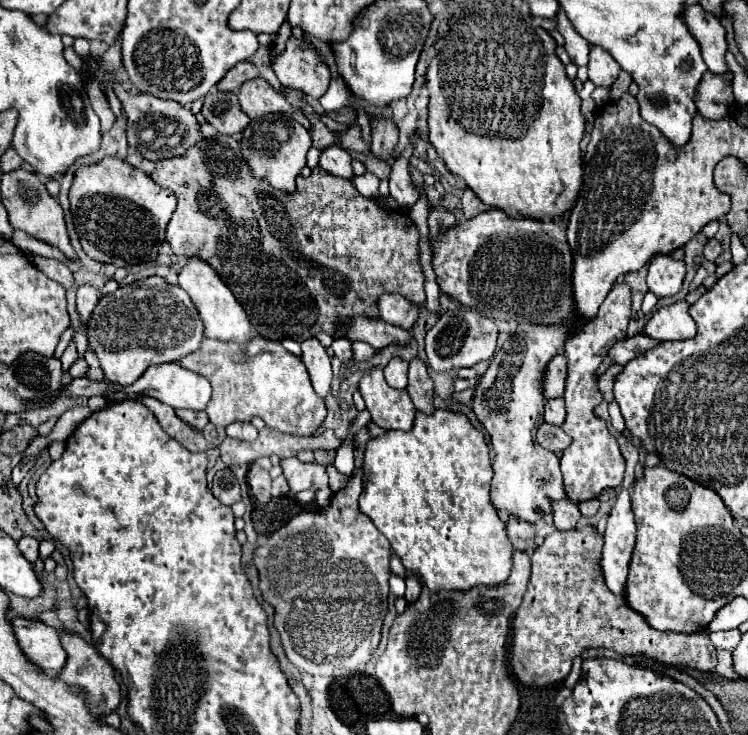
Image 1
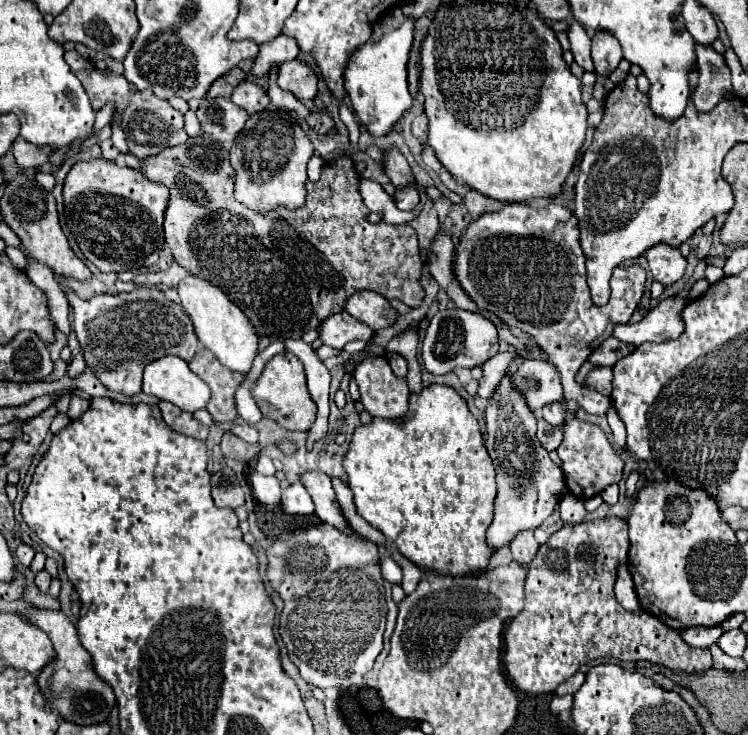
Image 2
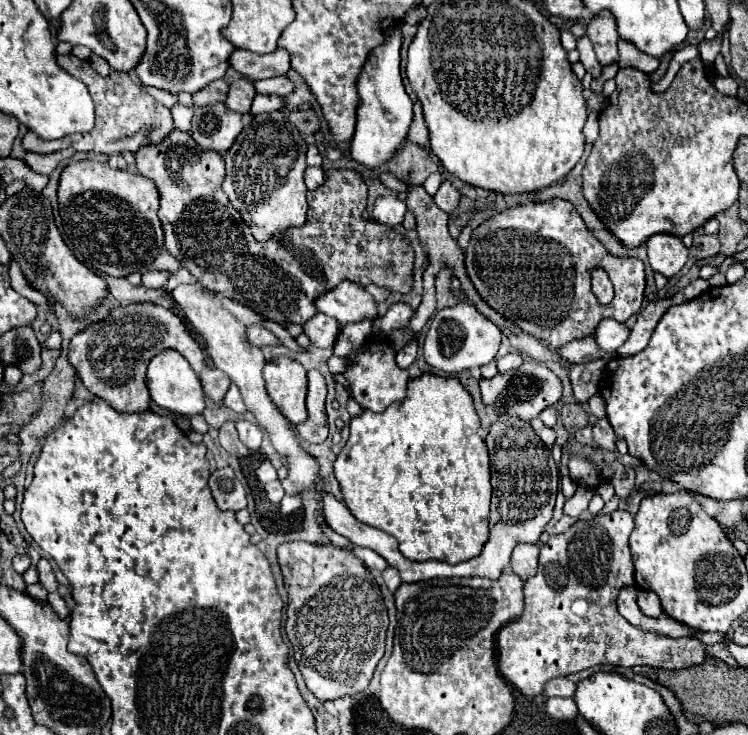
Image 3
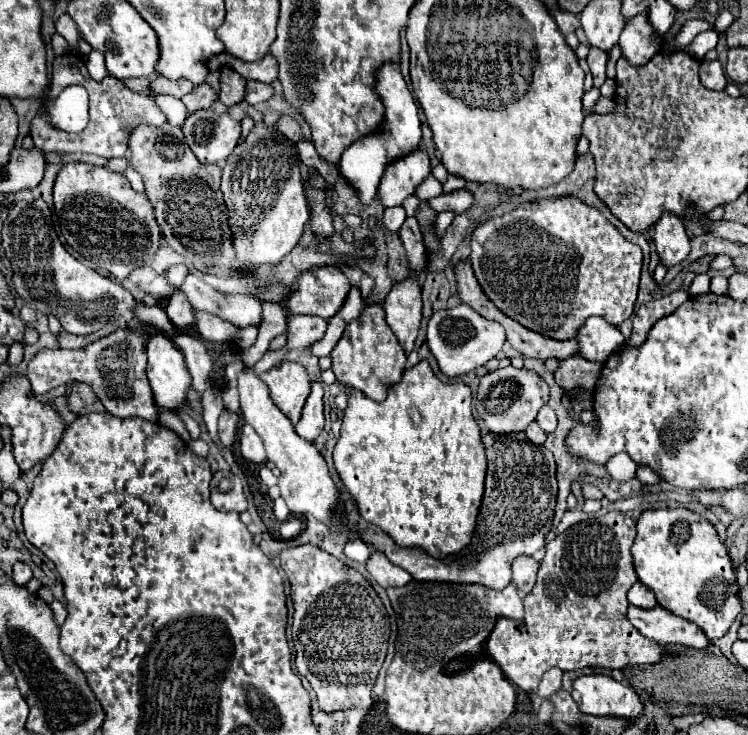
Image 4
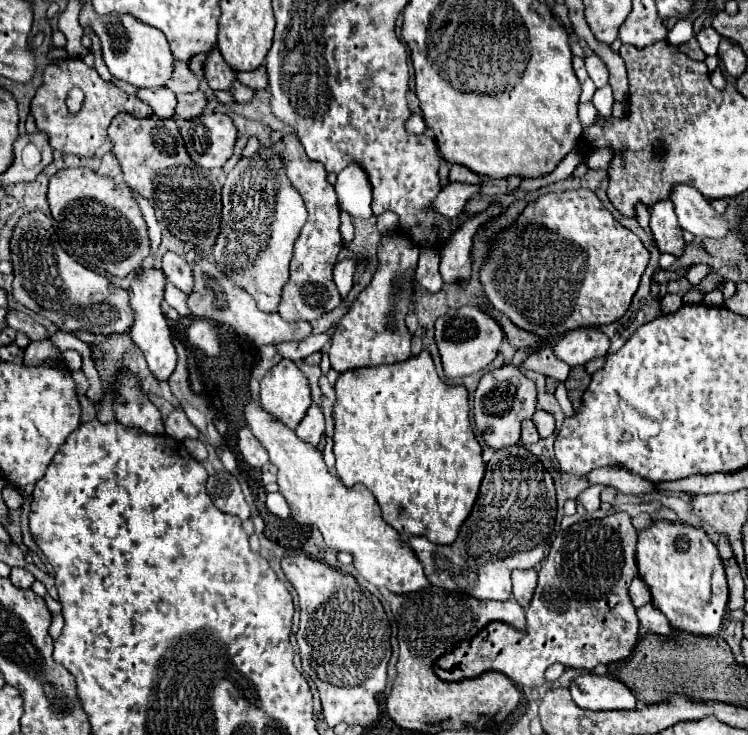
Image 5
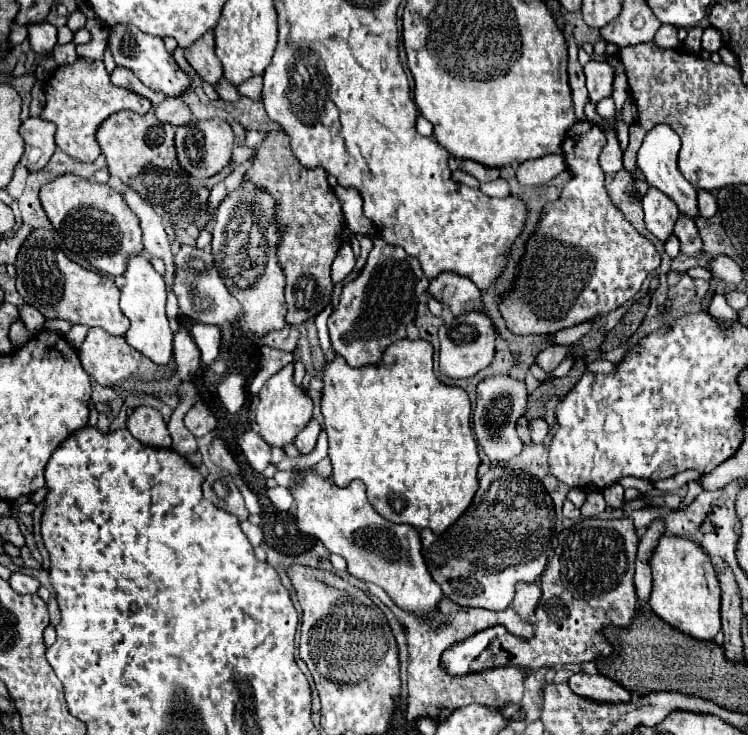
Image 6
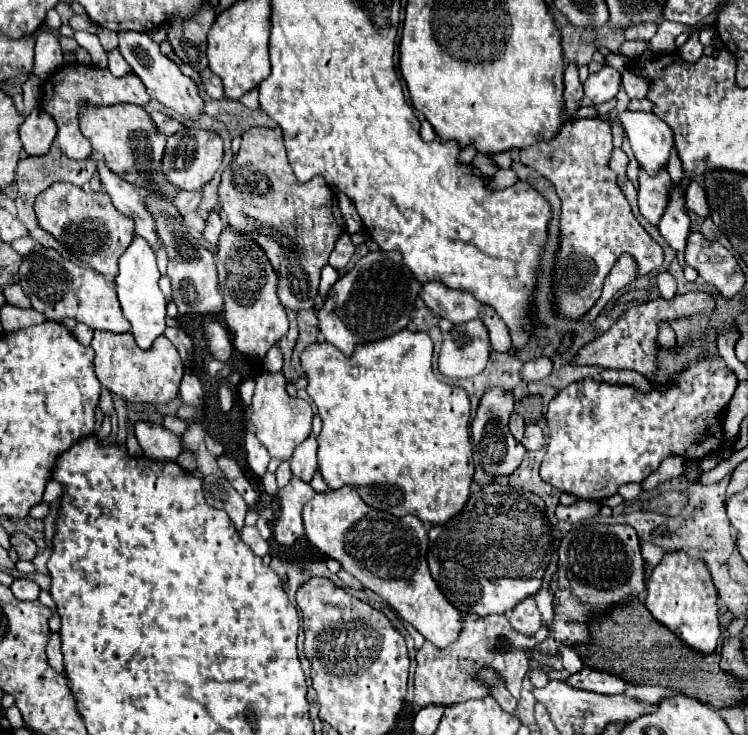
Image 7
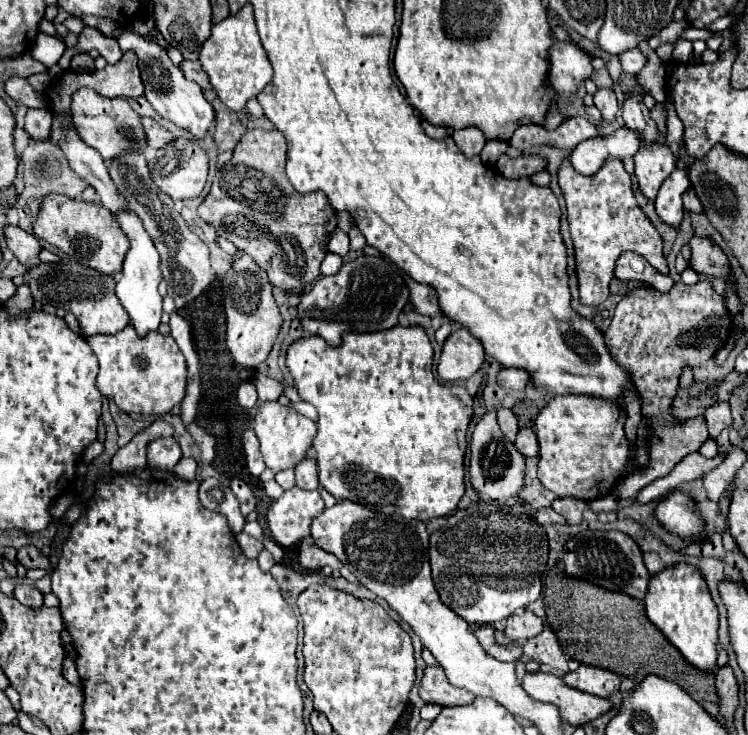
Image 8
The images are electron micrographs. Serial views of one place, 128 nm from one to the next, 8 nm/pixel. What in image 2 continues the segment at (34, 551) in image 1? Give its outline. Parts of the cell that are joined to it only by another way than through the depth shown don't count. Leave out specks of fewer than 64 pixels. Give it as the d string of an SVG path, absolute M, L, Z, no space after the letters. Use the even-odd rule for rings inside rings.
M20 544L20 548L16 550L16 558L20 560L20 564L24 568L28 568L30 562L32 562L32 558L34 558L34 550L30 546L26 546L26 544Z

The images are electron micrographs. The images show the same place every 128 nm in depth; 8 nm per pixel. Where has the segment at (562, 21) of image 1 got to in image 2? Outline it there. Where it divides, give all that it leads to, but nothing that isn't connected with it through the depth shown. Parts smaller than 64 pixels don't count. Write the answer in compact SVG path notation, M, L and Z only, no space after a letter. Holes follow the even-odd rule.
M570 18L568 24L570 24L568 38L572 44L572 54L574 54L576 64L582 66L586 72L594 72L594 62L590 58L590 36L588 36L586 28L574 18Z

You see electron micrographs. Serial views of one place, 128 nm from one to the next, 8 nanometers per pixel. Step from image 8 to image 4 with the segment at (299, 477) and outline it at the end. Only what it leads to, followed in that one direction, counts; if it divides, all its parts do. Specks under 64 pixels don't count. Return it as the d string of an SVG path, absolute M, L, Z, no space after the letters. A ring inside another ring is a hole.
M314 382L312 384L312 392L304 404L304 410L302 410L302 418L300 422L296 424L296 432L298 436L302 436L304 440L308 442L314 442L322 428L324 428L324 414L322 414L322 384Z

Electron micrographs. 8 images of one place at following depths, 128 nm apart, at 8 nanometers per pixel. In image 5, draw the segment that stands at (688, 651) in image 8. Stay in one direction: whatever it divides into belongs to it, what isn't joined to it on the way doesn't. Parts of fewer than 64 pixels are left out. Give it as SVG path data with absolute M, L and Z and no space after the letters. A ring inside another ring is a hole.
M654 522L650 528L638 532L636 562L642 580L652 592L652 604L674 628L702 636L718 634L726 612L728 584L718 550L704 530L680 522Z

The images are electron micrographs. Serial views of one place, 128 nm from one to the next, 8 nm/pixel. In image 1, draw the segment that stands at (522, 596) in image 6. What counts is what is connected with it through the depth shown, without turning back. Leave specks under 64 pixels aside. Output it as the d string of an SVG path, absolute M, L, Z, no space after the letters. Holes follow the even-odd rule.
M508 520L508 538L510 538L510 544L514 546L514 550L520 550L520 552L530 552L534 550L534 538L536 538L536 530L534 530L534 524L530 522L518 522L518 520Z

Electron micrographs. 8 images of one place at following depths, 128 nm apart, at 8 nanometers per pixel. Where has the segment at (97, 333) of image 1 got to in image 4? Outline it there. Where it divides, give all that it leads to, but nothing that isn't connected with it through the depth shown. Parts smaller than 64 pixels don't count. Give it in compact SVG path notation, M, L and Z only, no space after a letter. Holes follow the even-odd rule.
M130 326L124 330L116 330L110 336L82 348L82 350L50 350L42 348L28 362L28 378L32 382L34 394L46 394L48 390L72 384L74 380L86 382L94 388L96 396L104 404L104 408L116 418L144 418L148 422L158 422L156 404L152 400L152 388L146 378L146 340L154 332L154 328L144 328L142 332L134 332ZM178 334L174 340L184 356L186 356L186 364L190 366L190 374L192 374L192 384L196 388L198 394L202 394L204 390L210 388L210 370L212 370L212 358L204 346L202 340L190 336L190 334Z

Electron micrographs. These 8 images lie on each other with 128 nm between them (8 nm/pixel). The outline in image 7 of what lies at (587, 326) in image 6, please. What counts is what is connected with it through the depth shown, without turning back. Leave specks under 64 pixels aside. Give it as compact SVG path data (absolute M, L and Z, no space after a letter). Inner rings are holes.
M622 254L622 256L616 260L616 264L614 264L614 268L610 270L610 274L606 276L606 280L604 280L604 292L602 292L600 300L592 306L592 310L590 310L584 318L588 318L588 320L596 318L596 314L606 306L606 302L608 302L620 288L632 284L636 278L638 278L636 260L634 260L630 254Z

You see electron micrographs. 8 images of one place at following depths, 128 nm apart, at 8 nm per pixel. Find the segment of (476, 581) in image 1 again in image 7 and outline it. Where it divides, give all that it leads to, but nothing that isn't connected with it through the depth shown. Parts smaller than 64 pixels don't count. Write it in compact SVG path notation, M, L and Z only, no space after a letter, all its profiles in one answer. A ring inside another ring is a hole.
M402 330L382 340L358 344L352 356L344 356L328 342L314 342L300 354L300 364L308 380L306 392L322 418L322 432L316 440L324 482L332 490L350 486L368 506L394 516L414 514L422 522L444 524L464 508L474 476L468 434L470 400L466 390L442 384L434 376L432 350L428 334Z

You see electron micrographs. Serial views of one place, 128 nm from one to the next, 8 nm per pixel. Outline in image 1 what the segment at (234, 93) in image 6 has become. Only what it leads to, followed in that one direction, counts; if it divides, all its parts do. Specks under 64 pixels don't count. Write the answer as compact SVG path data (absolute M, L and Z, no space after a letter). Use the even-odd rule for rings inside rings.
M290 38L272 68L284 88L300 90L312 98L322 98L330 84L330 70L306 40Z

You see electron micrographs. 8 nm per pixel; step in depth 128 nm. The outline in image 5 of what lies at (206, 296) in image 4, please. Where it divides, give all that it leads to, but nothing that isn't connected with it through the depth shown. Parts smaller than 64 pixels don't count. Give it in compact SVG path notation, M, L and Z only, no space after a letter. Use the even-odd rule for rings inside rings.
M166 252L162 256L162 272L166 274L168 282L172 282L182 292L188 294L192 290L192 270L182 256L174 252Z

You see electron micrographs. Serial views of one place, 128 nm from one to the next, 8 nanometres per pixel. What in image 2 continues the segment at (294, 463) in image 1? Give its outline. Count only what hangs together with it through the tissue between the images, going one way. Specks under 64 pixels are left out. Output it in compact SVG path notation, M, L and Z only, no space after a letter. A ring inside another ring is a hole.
M306 472L302 476L302 482L308 490L308 494L312 496L314 500L314 506L316 506L316 516L326 522L326 524L332 524L334 528L338 528L340 532L346 532L350 536L360 536L358 532L354 532L350 528L350 524L346 522L346 518L342 516L342 508L336 500L336 494L334 494L334 488L332 488L332 482L326 474L322 472Z

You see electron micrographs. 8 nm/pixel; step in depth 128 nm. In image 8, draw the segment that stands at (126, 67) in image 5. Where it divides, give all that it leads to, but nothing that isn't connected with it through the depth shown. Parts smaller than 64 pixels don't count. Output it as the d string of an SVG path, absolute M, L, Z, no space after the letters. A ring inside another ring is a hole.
M122 32L122 38L118 38L118 44L122 48L122 52L132 50L136 52L138 60L140 60L140 72L142 72L142 82L144 82L144 96L148 98L148 102L152 104L152 108L166 120L174 122L176 126L184 128L186 132L190 132L194 138L204 138L210 132L210 126L216 124L216 112L212 108L212 104L204 98L202 88L196 82L190 82L184 78L182 70L178 66L174 66L166 54L164 48L160 48L156 42L150 42L134 32Z

